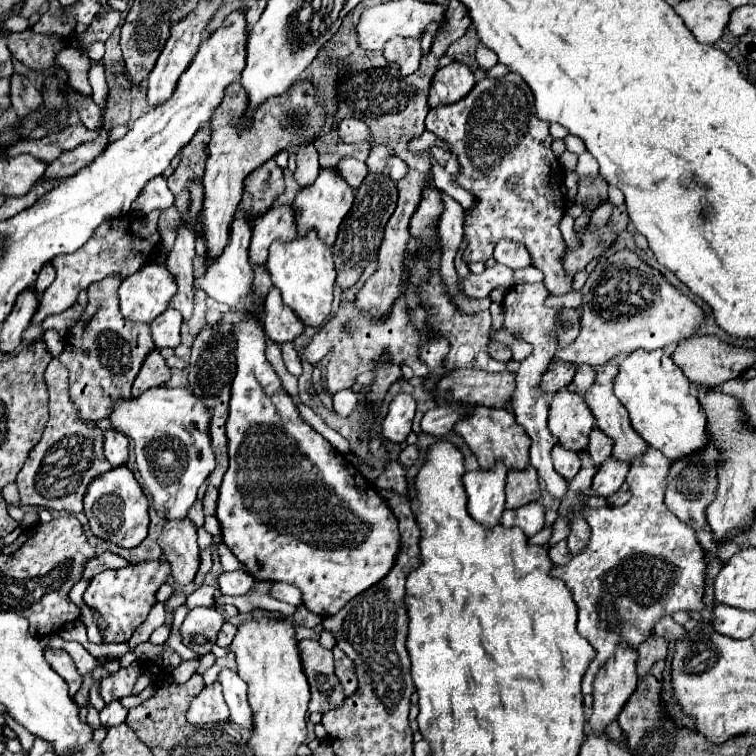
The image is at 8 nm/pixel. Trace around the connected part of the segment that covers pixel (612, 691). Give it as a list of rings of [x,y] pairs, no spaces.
[[[620,641],[618,647],[616,647],[616,653],[614,653],[614,655],[600,667],[600,671],[596,673],[594,691],[592,691],[594,707],[592,707],[592,715],[590,715],[590,719],[588,719],[588,725],[592,727],[592,733],[604,733],[606,725],[618,717],[620,707],[622,707],[622,705],[626,703],[626,699],[634,693],[634,687],[636,687],[636,683],[638,683],[636,659],[638,659],[636,649],[632,649],[628,643]]]

